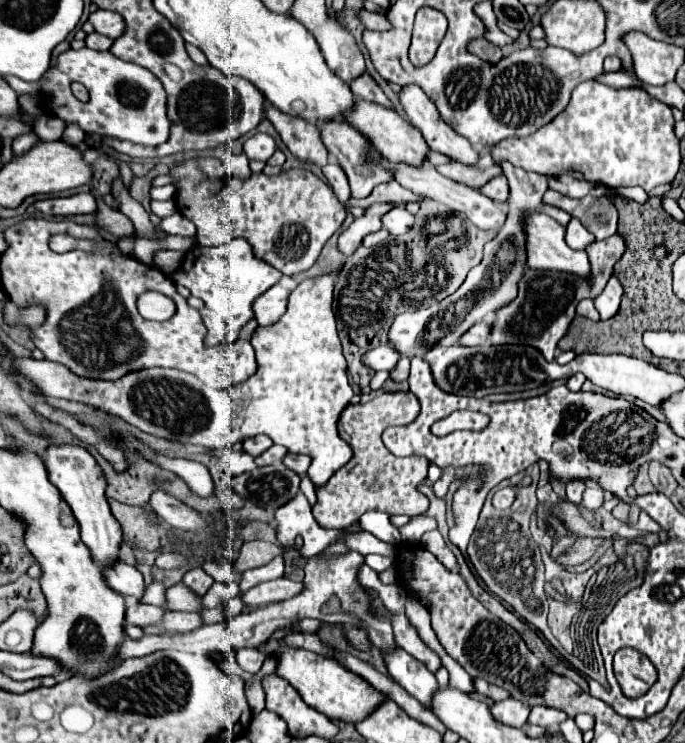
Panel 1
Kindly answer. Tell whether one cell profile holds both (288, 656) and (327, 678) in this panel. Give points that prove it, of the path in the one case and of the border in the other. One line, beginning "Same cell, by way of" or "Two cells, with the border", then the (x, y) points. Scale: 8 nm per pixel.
Same cell, by way of (295, 666)

